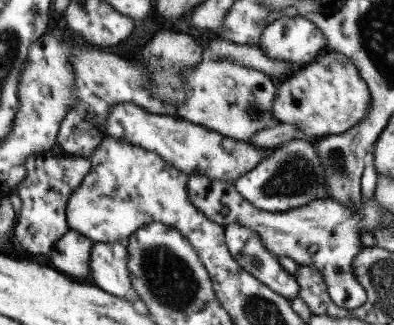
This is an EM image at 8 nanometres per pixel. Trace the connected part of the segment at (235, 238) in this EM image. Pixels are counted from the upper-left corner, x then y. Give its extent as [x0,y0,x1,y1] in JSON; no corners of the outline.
[225,224,299,302]

